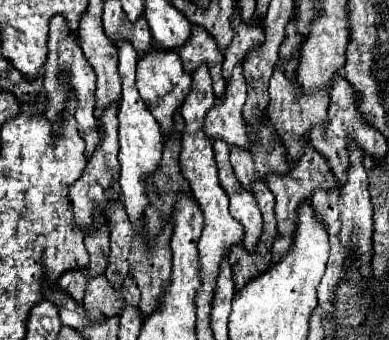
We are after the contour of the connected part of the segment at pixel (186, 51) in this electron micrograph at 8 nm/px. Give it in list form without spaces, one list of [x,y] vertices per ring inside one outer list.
[[[194,26],[192,28],[192,36],[190,40],[178,50],[178,56],[182,58],[184,70],[186,74],[192,74],[194,70],[198,70],[198,66],[206,64],[214,82],[214,94],[218,98],[224,96],[224,78],[222,78],[222,52],[216,46],[216,42],[212,42],[212,36],[200,28]]]

